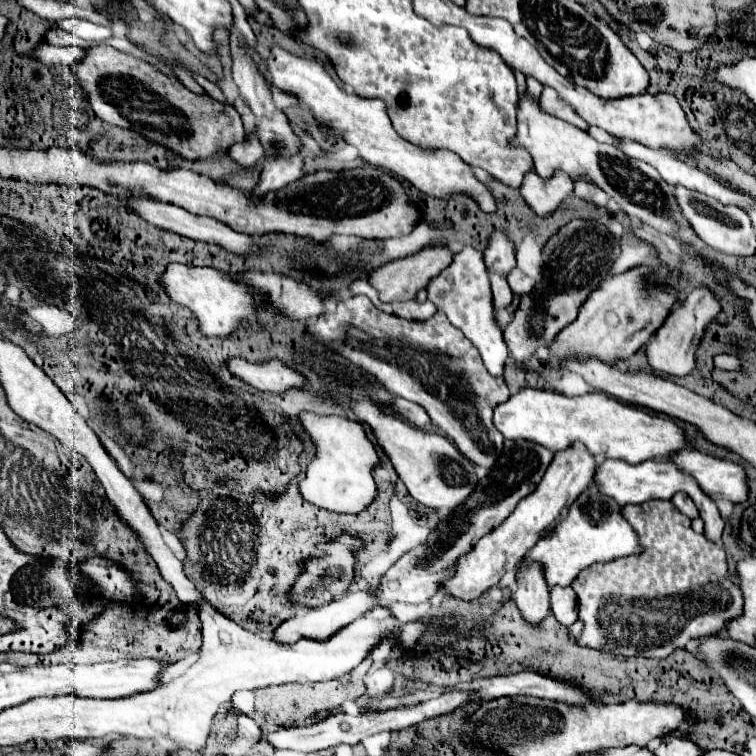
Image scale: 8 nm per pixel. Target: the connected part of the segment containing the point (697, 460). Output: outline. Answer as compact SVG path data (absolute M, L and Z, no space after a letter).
M680 451L678 455L672 455L672 461L676 461L676 465L694 475L696 481L700 483L700 487L712 497L712 499L726 499L732 503L744 503L748 499L748 475L746 469L738 463L726 461L726 459L718 459L700 451Z

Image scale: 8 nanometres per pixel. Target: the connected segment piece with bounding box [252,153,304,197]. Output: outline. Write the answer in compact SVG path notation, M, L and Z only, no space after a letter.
M300 153L290 155L288 159L268 155L264 161L264 171L260 175L260 183L256 189L252 189L252 193L262 197L268 191L278 191L278 189L286 187L288 183L302 177L302 167L304 167L304 159Z

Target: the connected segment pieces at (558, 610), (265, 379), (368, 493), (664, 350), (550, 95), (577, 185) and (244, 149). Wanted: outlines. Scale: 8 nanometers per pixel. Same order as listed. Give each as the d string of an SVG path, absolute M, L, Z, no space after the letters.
M552 587L550 589L550 609L562 625L570 627L578 619L576 593L572 591L572 587Z
M230 359L228 367L230 367L232 375L238 375L242 381L256 387L258 391L284 393L290 387L304 385L304 377L298 371L286 367L284 363L280 363L276 359L262 363L262 365L248 363L246 359Z
M302 413L300 421L316 445L316 457L306 471L306 479L300 481L302 497L328 511L360 513L376 497L372 471L378 467L376 447L368 441L364 425L348 417L324 417L316 413Z
M706 285L696 287L686 297L686 301L670 313L670 317L664 321L664 325L650 337L650 343L646 347L650 367L656 373L664 373L664 375L676 375L676 377L690 375L696 367L696 349L700 345L700 339L704 337L704 331L718 317L720 311L722 311L720 297L716 293L712 293Z
M544 87L542 95L540 95L540 103L542 103L544 111L568 121L574 127L580 127L582 131L588 131L588 123L580 115L576 115L576 111L568 103L564 103L564 99L560 99L552 87Z
M574 179L574 195L598 207L608 205L608 195L604 195L604 191L600 191L600 187L596 187L594 183L588 183L588 179Z
M246 135L244 141L240 143L234 143L230 149L228 149L228 155L240 163L242 167L252 167L256 165L262 157L264 157L264 149L260 145L260 141L256 139L256 135Z

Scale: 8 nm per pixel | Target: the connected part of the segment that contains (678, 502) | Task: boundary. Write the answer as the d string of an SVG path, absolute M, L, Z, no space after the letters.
M676 493L676 495L672 497L672 503L674 503L676 509L678 509L680 513L684 513L686 517L690 517L690 519L696 519L696 517L698 517L696 505L692 503L692 499L690 499L688 495L684 495L684 493Z

